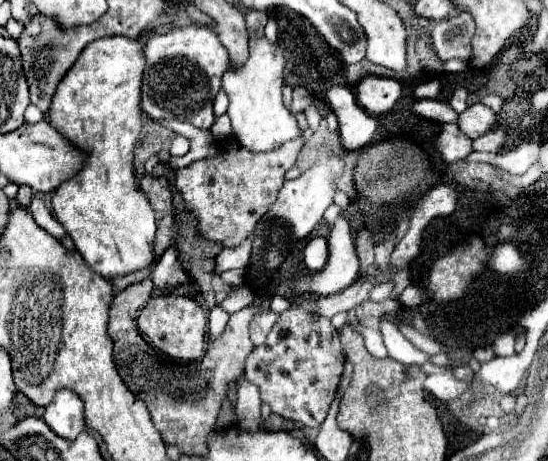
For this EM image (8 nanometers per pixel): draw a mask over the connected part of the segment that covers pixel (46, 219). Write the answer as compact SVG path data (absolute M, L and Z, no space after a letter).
M32 198L32 204L28 206L28 212L32 214L32 218L36 220L36 224L40 228L44 228L48 234L52 234L56 240L60 240L62 236L66 236L64 228L52 218L52 214L48 212L48 208L44 206L44 202L40 198Z

